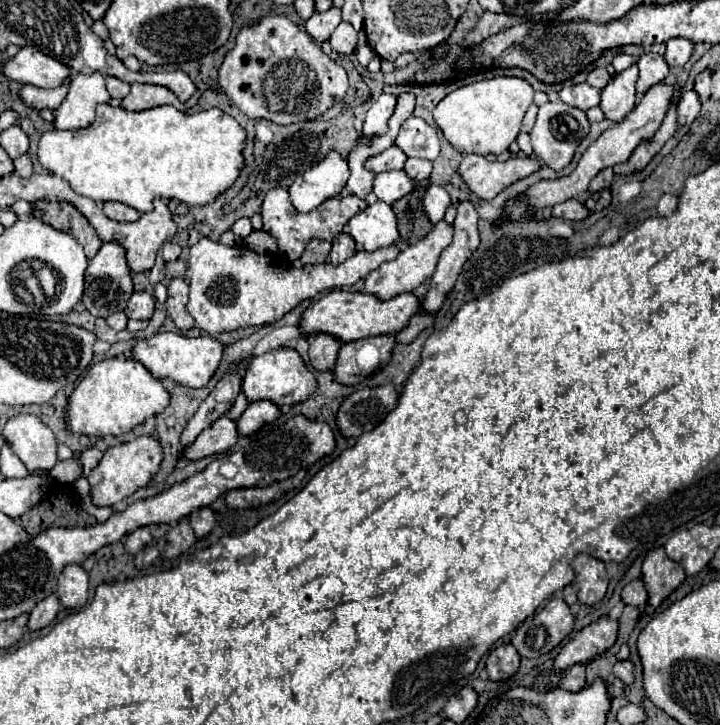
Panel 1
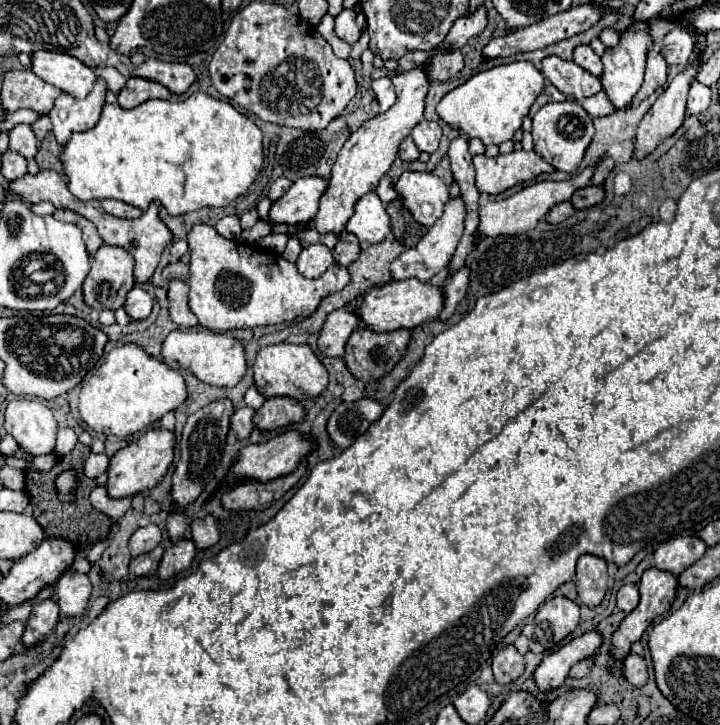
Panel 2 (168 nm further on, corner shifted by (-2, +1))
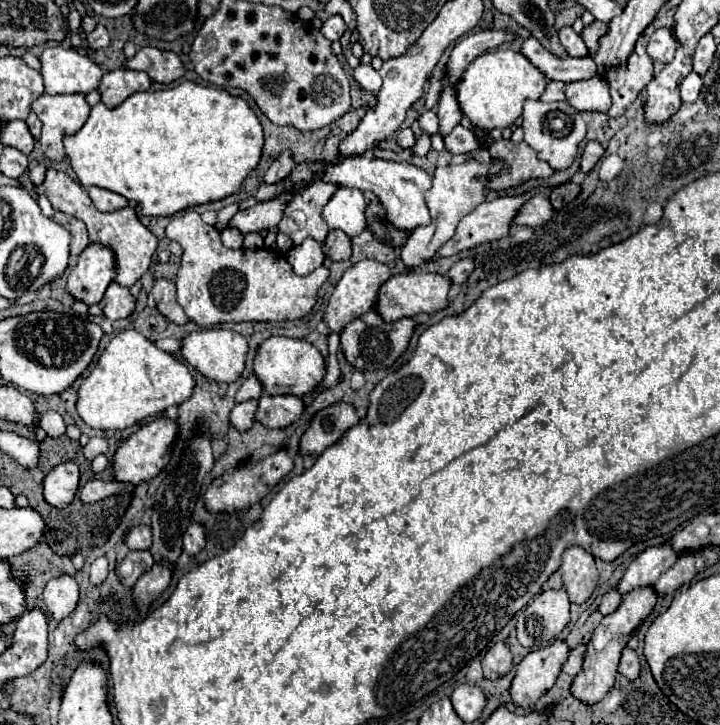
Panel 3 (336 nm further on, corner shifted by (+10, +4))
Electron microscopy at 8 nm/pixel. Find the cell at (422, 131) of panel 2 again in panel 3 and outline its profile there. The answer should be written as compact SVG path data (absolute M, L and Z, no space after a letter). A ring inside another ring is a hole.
M424 110L418 118L420 122L420 128L426 132L426 134L436 134L438 132L438 116L434 114L434 110Z

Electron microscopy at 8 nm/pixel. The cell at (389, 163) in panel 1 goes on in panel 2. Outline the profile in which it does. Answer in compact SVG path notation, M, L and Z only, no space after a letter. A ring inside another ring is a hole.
M406 137L406 139L400 143L400 147L398 147L398 157L400 157L404 163L408 163L408 161L416 161L418 155L420 155L420 151L418 151L416 145L412 143L412 139Z

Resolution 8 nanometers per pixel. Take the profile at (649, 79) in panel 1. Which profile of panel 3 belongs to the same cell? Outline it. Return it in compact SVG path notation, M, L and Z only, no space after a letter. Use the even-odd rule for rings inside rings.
M638 38L636 48L626 64L606 68L604 78L610 86L612 96L612 106L606 114L610 118L618 118L630 108L640 90L652 80L652 60L646 54L646 38Z

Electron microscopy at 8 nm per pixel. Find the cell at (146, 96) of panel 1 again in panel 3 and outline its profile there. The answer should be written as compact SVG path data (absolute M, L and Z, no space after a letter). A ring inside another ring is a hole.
M120 68L120 70L112 70L112 72L104 74L98 92L102 96L102 102L108 108L116 108L118 104L122 104L134 92L148 90L150 84L152 84L152 80L148 78L146 72Z

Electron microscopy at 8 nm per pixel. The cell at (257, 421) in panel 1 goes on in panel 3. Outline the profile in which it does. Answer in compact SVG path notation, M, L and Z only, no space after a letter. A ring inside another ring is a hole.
M262 396L256 420L266 428L286 428L304 412L304 402L298 396Z

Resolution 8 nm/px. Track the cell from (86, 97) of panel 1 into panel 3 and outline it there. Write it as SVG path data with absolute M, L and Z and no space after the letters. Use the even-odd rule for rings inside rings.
M42 94L32 102L32 110L42 120L40 144L44 154L54 162L66 160L62 140L64 136L76 134L90 112L84 94Z

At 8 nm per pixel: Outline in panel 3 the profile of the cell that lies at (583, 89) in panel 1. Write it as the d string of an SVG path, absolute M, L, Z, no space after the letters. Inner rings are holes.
M526 38L520 50L532 64L536 64L550 80L562 80L562 82L576 82L586 80L596 74L596 62L590 56L584 58L568 58L568 60L556 60L536 38Z

